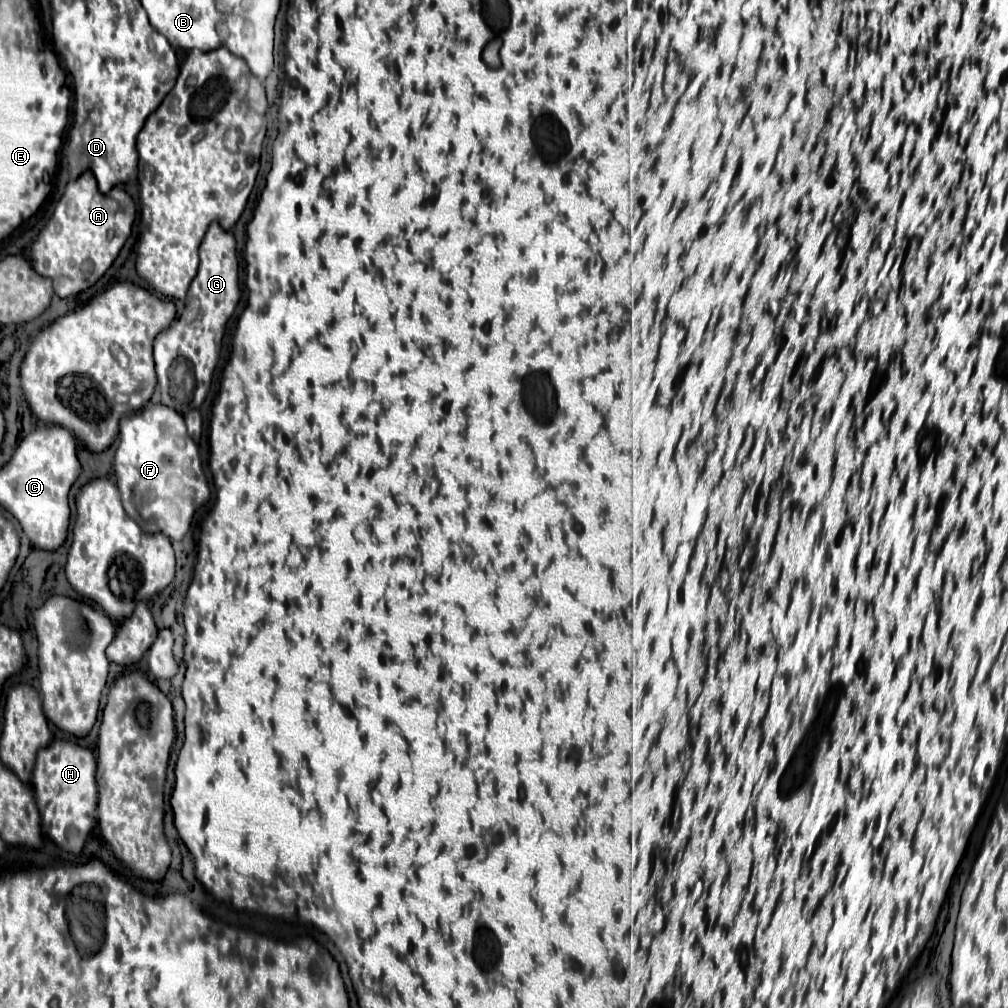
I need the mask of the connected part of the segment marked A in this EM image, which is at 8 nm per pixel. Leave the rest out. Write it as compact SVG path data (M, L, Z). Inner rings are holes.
M90 170L78 180L70 180L50 222L40 230L30 246L30 258L38 274L52 278L54 292L60 298L80 294L92 286L114 262L134 222L132 200L122 188L102 194Z

